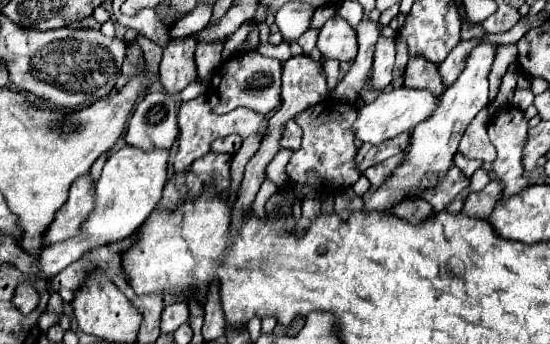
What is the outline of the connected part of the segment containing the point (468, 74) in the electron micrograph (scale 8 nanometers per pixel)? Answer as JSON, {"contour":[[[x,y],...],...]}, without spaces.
{"contour":[[[482,41],[478,43],[468,59],[466,59],[466,67],[464,71],[458,75],[458,79],[442,93],[440,97],[440,105],[438,111],[426,119],[426,123],[420,123],[414,131],[412,131],[412,143],[410,143],[410,151],[406,153],[402,165],[392,173],[392,177],[386,179],[384,187],[380,187],[366,203],[364,209],[372,211],[390,211],[390,203],[394,203],[394,199],[398,199],[398,195],[416,195],[418,189],[422,187],[432,187],[436,185],[438,177],[442,173],[448,171],[448,167],[452,167],[452,157],[458,149],[458,141],[464,133],[464,129],[470,125],[470,121],[478,115],[478,111],[482,111],[490,99],[488,99],[488,73],[492,69],[496,57],[496,45]]]}

